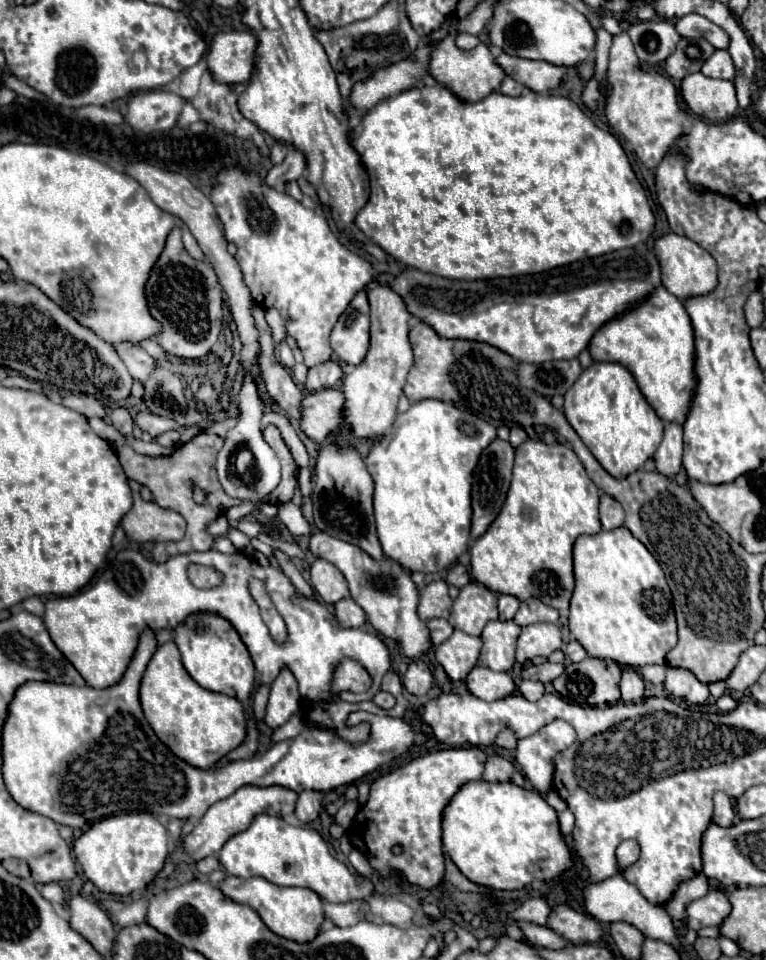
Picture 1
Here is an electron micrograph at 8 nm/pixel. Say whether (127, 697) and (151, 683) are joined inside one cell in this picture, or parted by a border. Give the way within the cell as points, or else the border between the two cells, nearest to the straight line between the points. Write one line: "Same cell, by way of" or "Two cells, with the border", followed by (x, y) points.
Two cells, with the border (157, 646), (144, 671), (139, 690), (139, 700), (146, 721), (148, 721), (154, 733), (156, 733), (158, 739), (162, 741)

